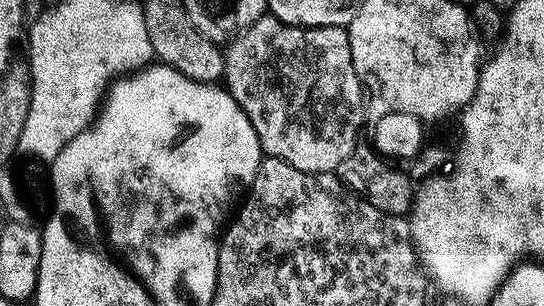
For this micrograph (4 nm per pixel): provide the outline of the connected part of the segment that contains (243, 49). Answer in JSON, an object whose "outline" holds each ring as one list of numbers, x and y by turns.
{"outline":[[272,16,255,20,224,47,224,85,239,108,251,120,255,136,259,136,262,155,278,158,299,172,331,174,340,171,342,164,359,144,357,133,365,117,365,95,351,60,349,31,343,26,307,28,287,26]]}

